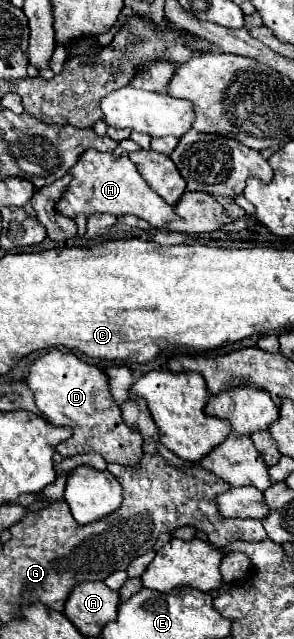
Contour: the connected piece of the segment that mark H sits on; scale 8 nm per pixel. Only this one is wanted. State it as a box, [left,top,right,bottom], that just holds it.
[56,150,176,228]

